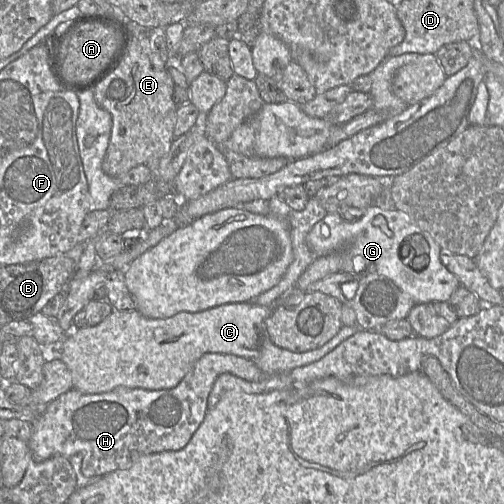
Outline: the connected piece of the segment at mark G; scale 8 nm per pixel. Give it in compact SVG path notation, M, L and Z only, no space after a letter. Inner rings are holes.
M372 204L365 210L351 208L344 214L344 217L338 213L327 213L308 232L306 243L314 257L339 253L342 257L341 272L356 273L360 276L377 273L388 278L403 293L407 294L414 304L448 302L455 289L461 285L458 278L442 264L441 248L432 236L413 223L403 212L396 209L385 210ZM414 253L420 258L427 259L427 265L421 270L413 269L418 268L418 260L413 258Z

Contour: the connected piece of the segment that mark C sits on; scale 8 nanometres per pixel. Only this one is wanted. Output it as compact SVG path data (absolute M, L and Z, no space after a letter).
M254 301L227 303L199 312L183 311L162 319L147 318L136 309L113 310L97 325L73 329L55 348L71 372L73 388L84 394L110 392L118 386L147 390L171 389L206 353L233 354L252 360L259 357L265 319L271 311L272 307L261 306Z

